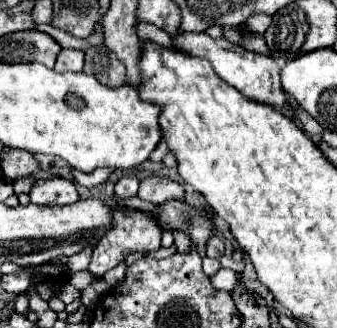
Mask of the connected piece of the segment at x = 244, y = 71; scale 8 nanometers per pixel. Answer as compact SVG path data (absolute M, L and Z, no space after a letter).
M137 24L137 36L143 40L153 40L161 46L175 46L187 54L193 54L197 58L205 58L211 62L213 70L217 72L217 76L221 80L225 80L229 86L233 86L235 90L239 90L243 96L247 96L249 100L261 102L261 104L269 104L275 108L285 108L289 110L289 102L287 102L287 94L281 88L279 82L279 62L273 56L263 56L257 52L251 52L239 44L233 44L225 38L209 38L207 34L179 34L177 38L171 38L169 34L165 34L163 30L149 26L149 24Z

